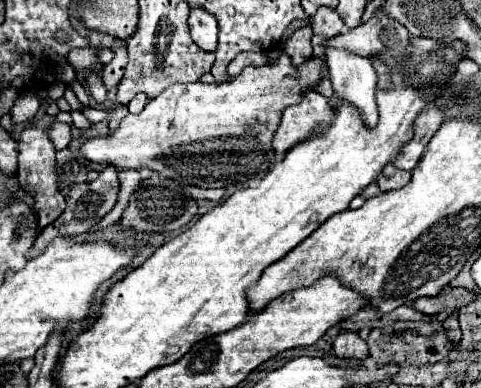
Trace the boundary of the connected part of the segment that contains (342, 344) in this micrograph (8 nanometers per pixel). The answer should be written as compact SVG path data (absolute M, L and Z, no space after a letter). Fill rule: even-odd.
M341 332L341 334L337 334L335 344L333 344L333 356L341 358L341 360L359 362L369 356L369 350L367 350L367 344L359 338L359 334Z

